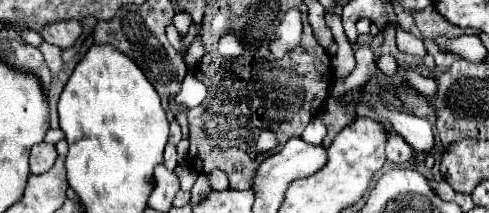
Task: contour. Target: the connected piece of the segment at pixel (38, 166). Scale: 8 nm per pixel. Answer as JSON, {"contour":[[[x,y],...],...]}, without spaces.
{"contour":[[[36,144],[32,146],[32,152],[30,152],[30,172],[32,174],[42,174],[42,172],[48,172],[56,160],[56,148],[52,144]]]}

